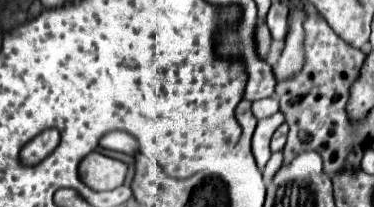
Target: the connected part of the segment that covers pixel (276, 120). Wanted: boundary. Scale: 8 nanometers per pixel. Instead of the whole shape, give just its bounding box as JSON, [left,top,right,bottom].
[252,113,284,169]

